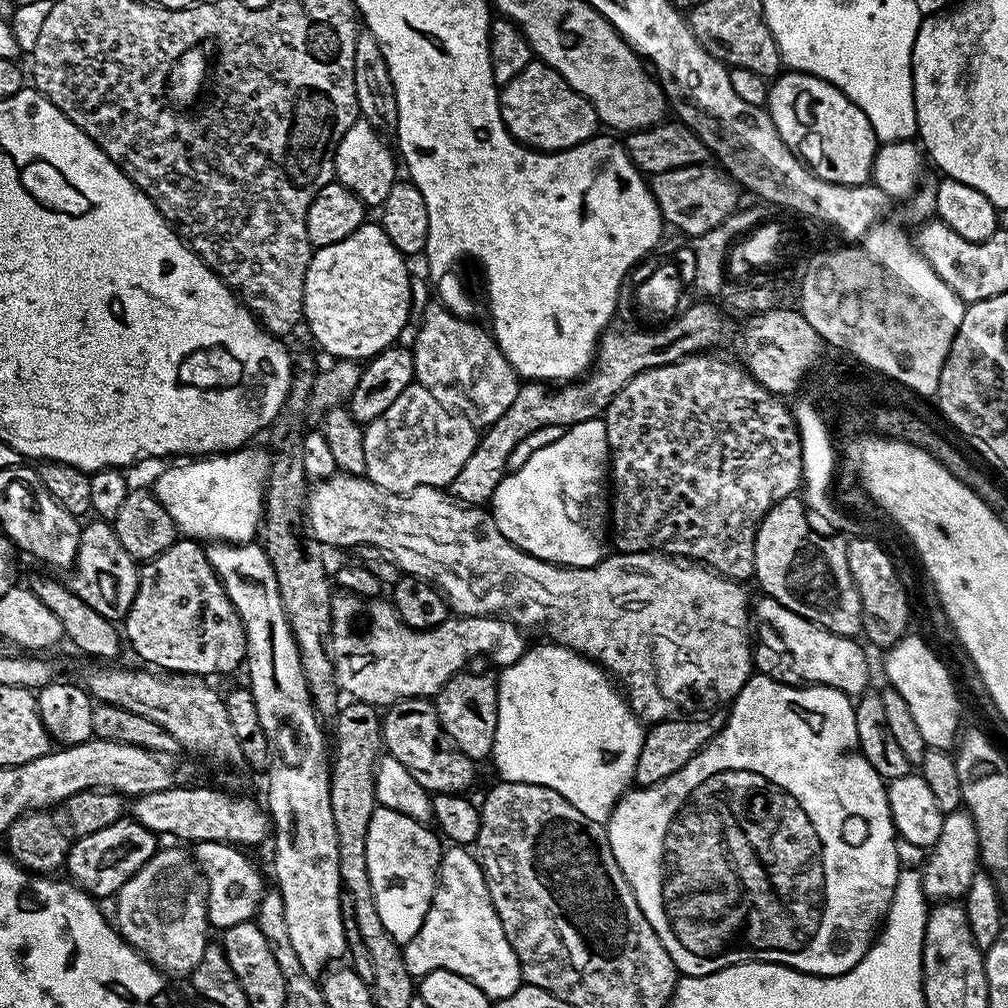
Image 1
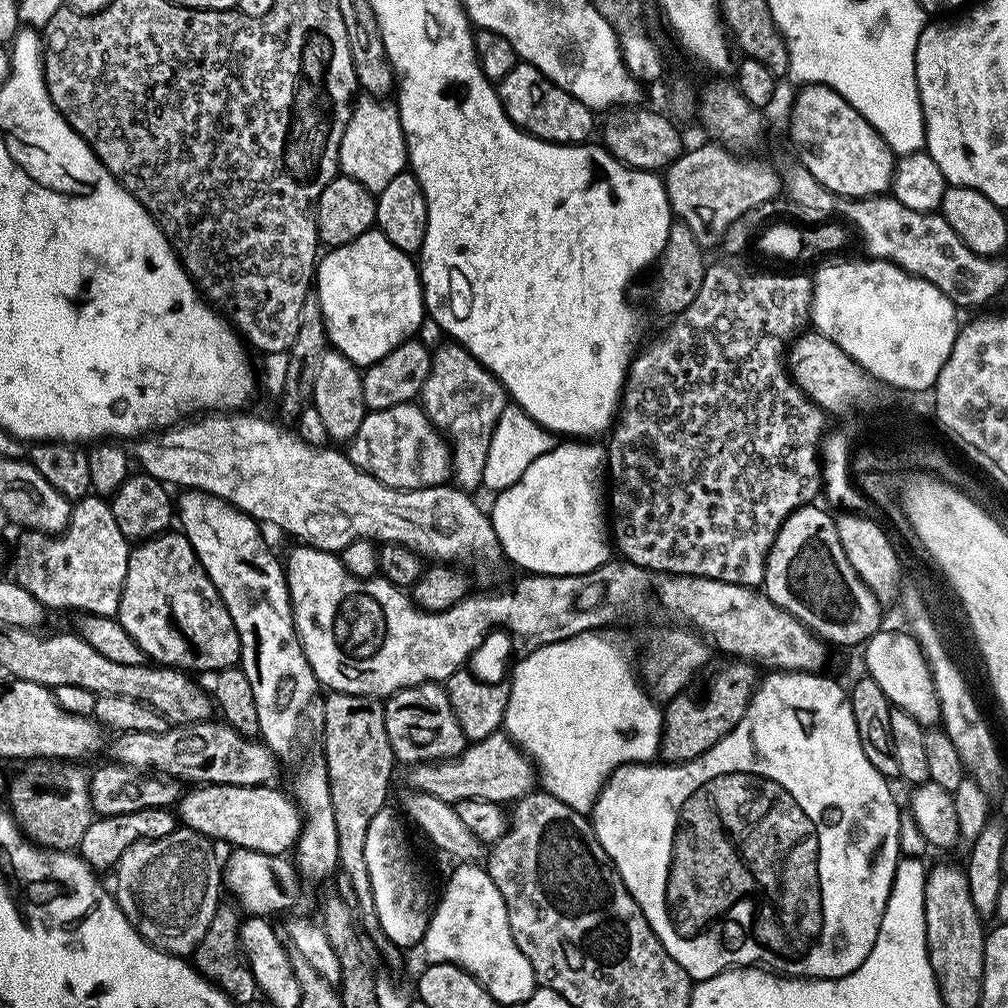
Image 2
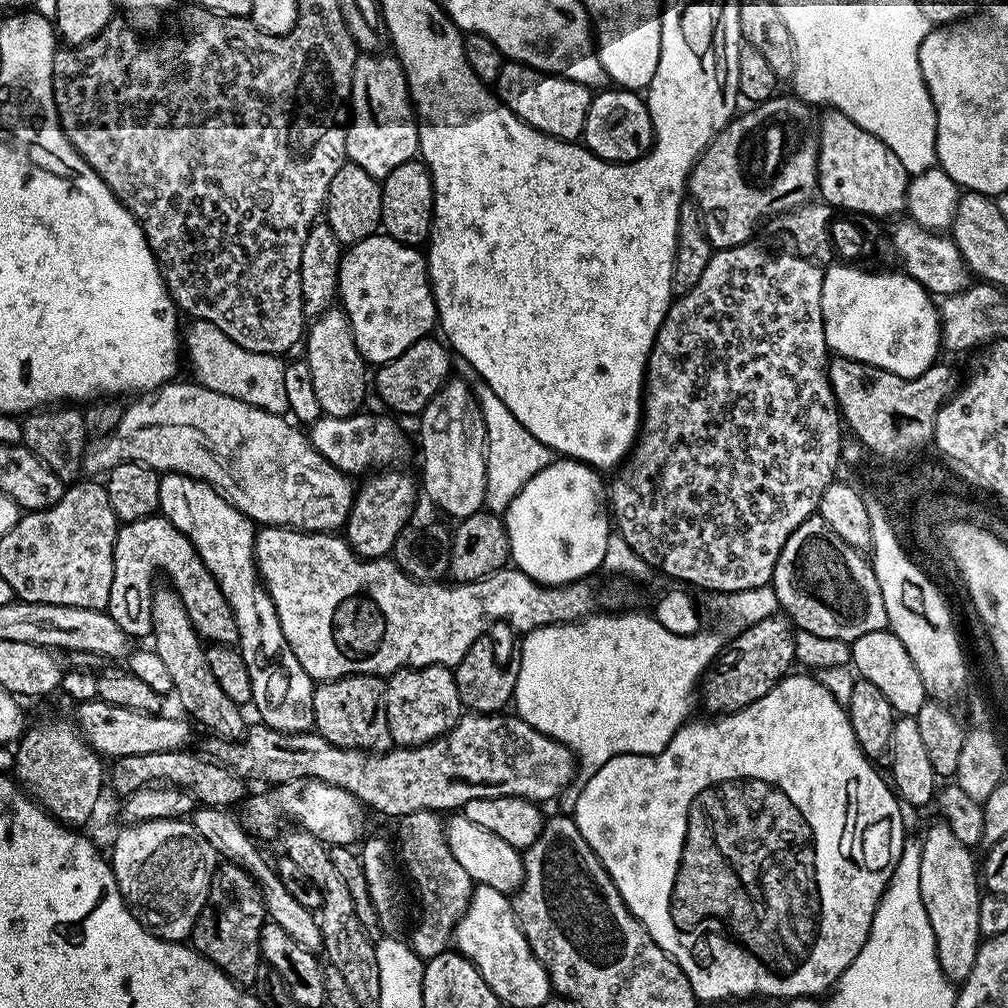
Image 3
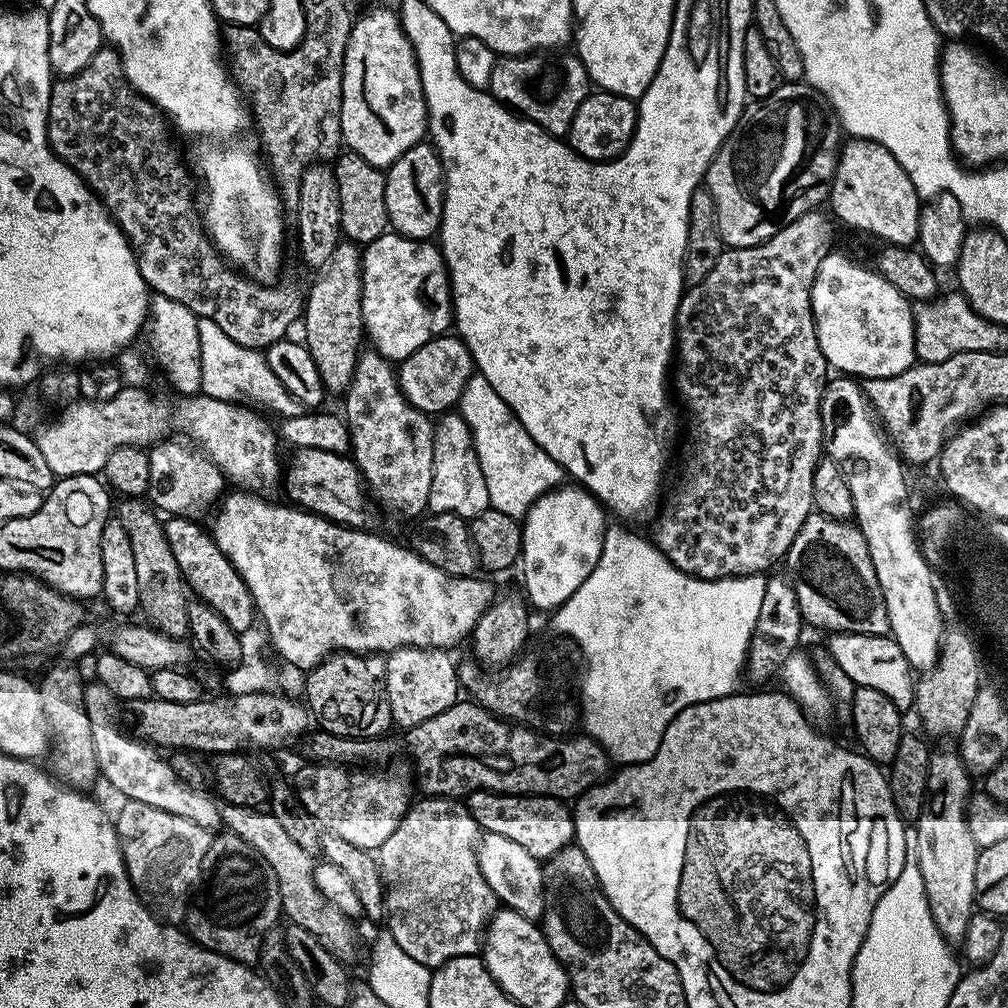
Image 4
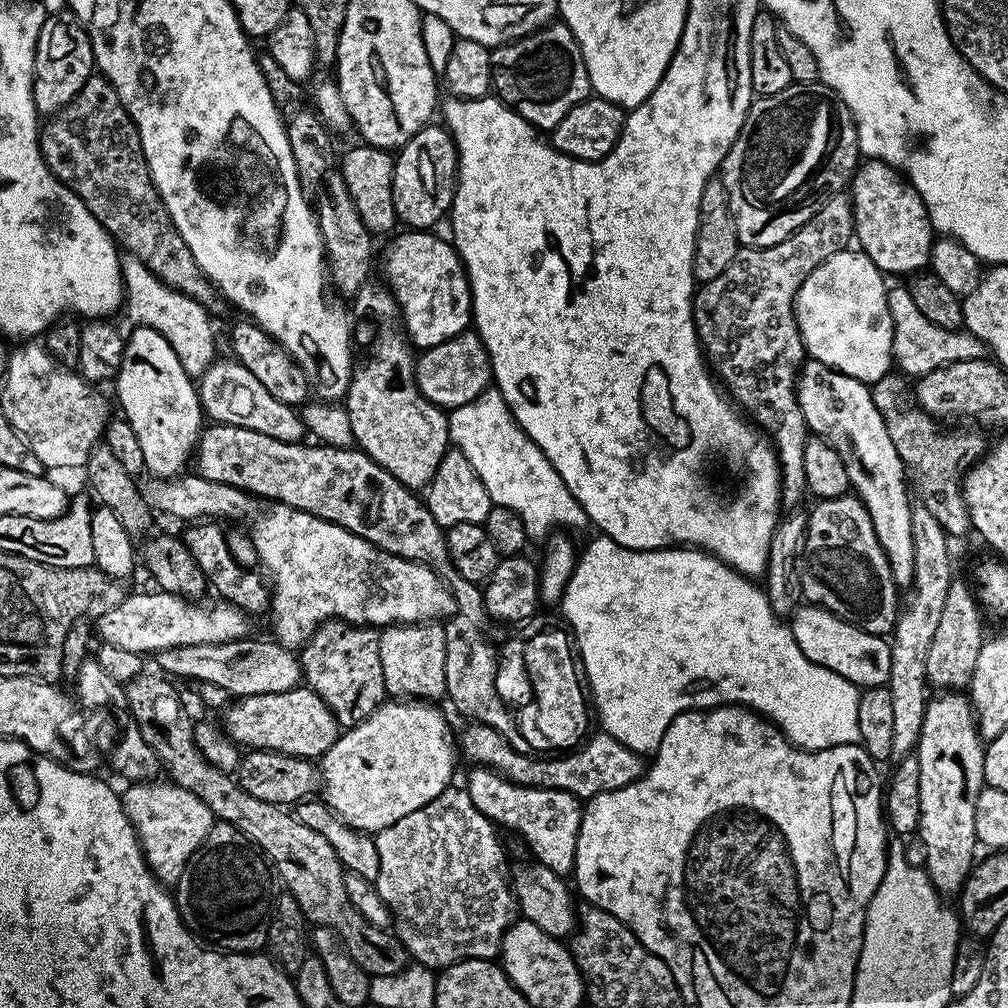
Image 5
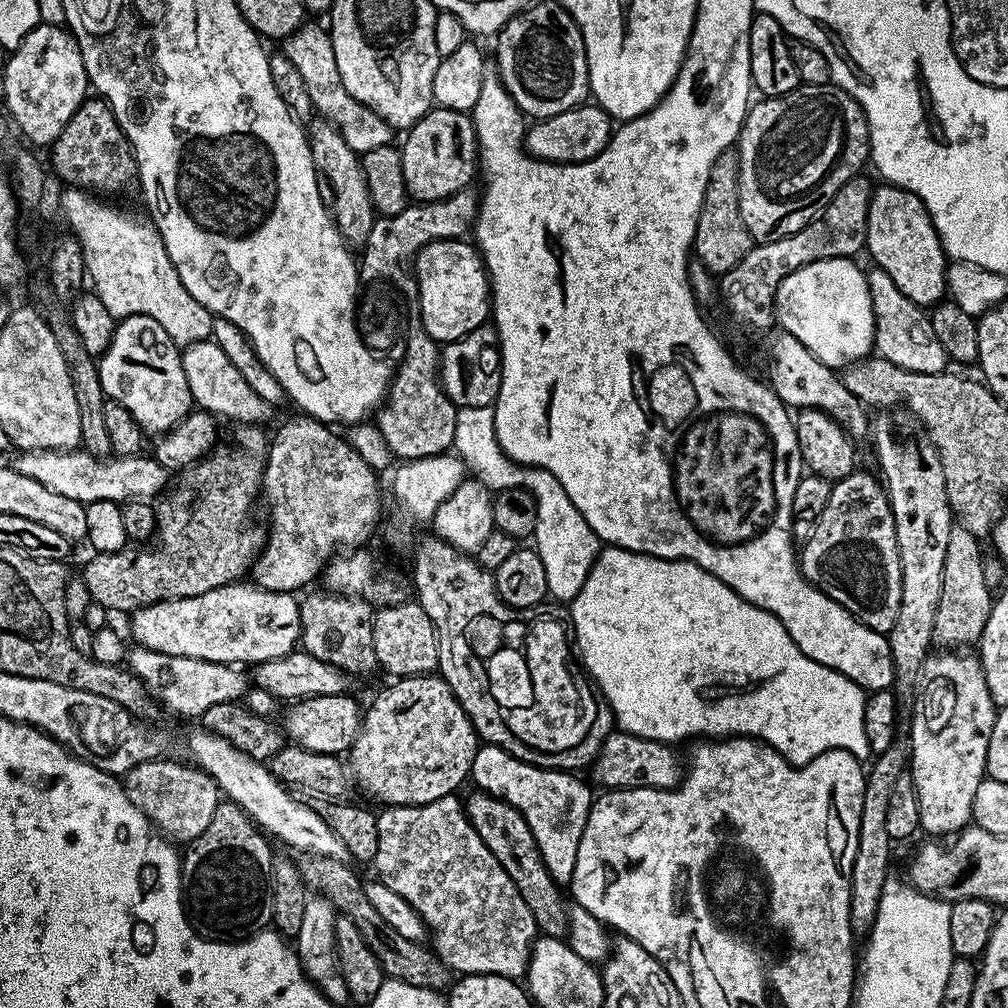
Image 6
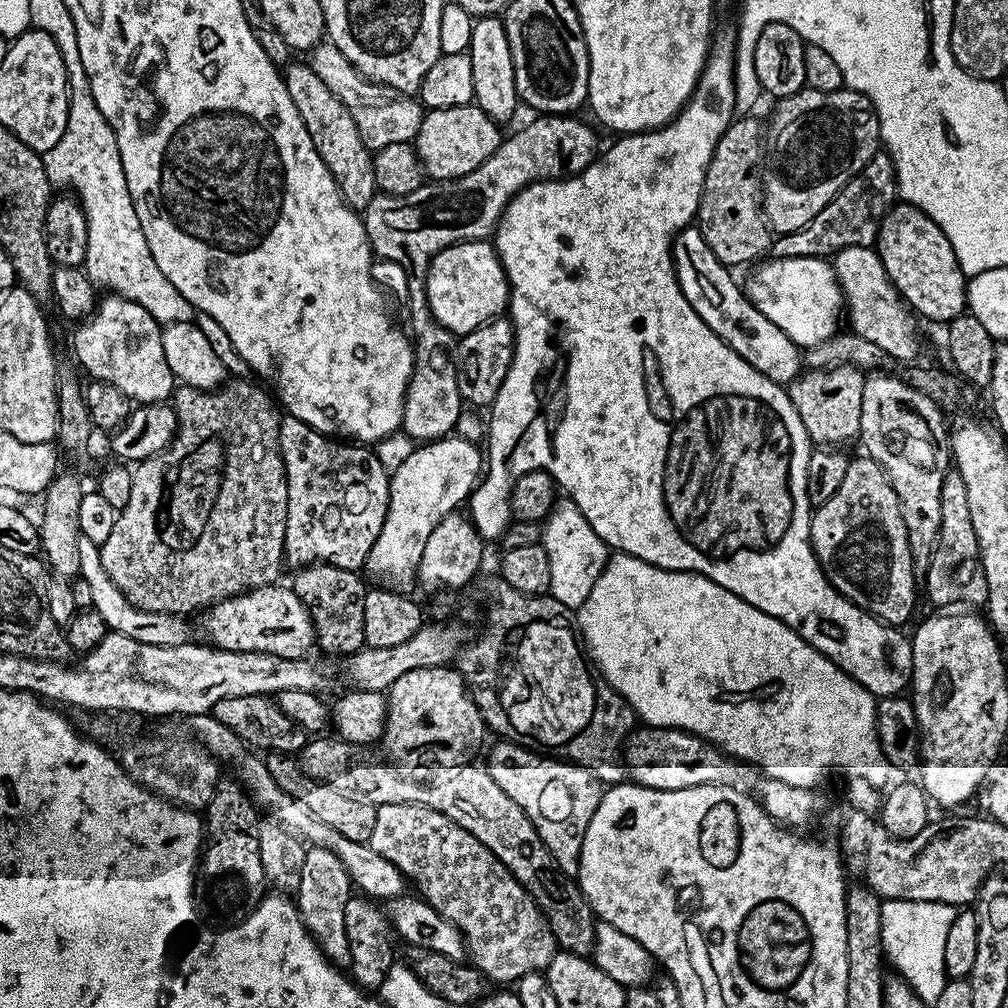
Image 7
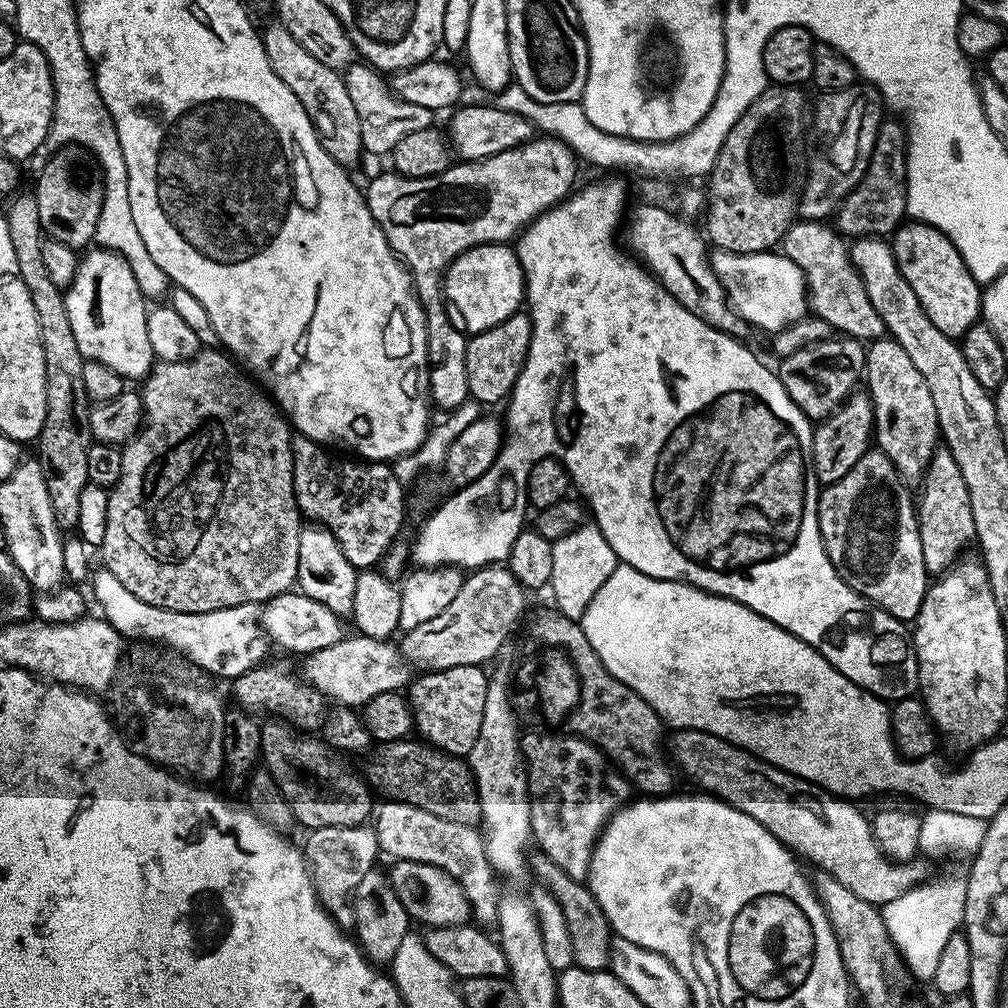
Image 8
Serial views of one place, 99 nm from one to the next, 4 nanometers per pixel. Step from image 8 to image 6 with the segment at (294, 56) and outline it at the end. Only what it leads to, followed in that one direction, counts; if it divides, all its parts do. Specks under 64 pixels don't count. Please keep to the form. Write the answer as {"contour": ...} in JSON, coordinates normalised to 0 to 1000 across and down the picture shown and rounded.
{"contour":[[[311,118],[305,124],[304,134],[319,200],[346,247],[360,247],[375,215],[367,200],[367,187],[363,185],[363,175],[357,164],[358,156],[347,149],[347,145],[343,145],[339,133],[335,133],[335,129],[326,119]]]}

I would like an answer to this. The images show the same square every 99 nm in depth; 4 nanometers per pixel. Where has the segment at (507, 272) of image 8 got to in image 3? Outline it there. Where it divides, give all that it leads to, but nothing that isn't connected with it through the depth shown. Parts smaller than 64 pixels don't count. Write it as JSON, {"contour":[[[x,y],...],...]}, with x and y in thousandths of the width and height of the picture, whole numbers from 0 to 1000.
{"contour":[[[374,232],[348,243],[337,255],[336,301],[345,313],[349,334],[366,362],[376,363],[395,355],[411,339],[422,336],[435,321],[429,279],[425,277],[425,259],[416,245],[400,242],[384,232]]]}

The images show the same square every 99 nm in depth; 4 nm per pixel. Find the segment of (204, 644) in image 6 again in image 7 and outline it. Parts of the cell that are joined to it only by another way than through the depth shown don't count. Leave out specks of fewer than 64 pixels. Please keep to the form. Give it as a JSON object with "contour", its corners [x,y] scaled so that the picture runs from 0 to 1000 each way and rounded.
{"contour":[[[273,578],[249,583],[239,591],[229,591],[209,603],[203,603],[197,615],[207,631],[205,634],[223,647],[263,647],[289,655],[305,652],[306,646],[312,643],[312,626],[306,603],[300,601],[289,582],[278,582],[277,578]]]}

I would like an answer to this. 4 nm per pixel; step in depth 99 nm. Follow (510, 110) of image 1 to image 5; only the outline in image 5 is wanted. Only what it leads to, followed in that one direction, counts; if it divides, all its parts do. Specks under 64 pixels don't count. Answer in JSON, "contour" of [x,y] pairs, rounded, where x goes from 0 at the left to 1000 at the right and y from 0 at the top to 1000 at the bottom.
{"contour":[[[545,22],[524,36],[487,49],[488,53],[488,91],[499,102],[509,107],[514,114],[522,117],[533,129],[547,129],[562,117],[562,113],[571,103],[576,103],[585,94],[583,70],[577,58],[577,50],[569,34],[559,22]]]}

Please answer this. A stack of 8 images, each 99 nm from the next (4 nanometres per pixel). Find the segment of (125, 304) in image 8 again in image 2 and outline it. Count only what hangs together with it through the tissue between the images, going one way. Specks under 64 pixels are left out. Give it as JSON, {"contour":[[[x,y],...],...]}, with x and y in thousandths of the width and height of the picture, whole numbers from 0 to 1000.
{"contour":[[[183,486],[180,487],[178,491],[173,500],[174,507],[177,509],[178,527],[188,538],[188,542],[192,546],[196,558],[204,565],[208,577],[212,577],[212,581],[216,585],[216,589],[220,593],[224,605],[228,605],[228,613],[232,613],[232,621],[236,625],[236,633],[238,634],[237,662],[241,664],[244,673],[248,675],[249,684],[252,685],[252,695],[256,706],[256,720],[258,721],[257,733],[274,749],[275,755],[277,755],[281,761],[283,758],[284,761],[290,762],[290,784],[288,783],[288,786],[292,791],[294,801],[298,803],[300,811],[298,829],[295,831],[292,840],[292,856],[299,870],[306,871],[306,869],[311,869],[312,872],[317,873],[320,869],[327,868],[329,864],[332,866],[337,855],[335,851],[335,823],[331,819],[331,800],[327,796],[325,758],[321,754],[321,690],[319,689],[319,680],[317,676],[314,675],[312,665],[308,661],[308,657],[300,645],[298,634],[294,628],[292,613],[290,612],[290,598],[288,597],[288,589],[286,588],[286,572],[284,570],[283,561],[280,559],[279,553],[277,556],[277,554],[266,545],[266,540],[262,537],[261,530],[258,529],[258,527],[260,527],[259,521],[251,516],[246,509],[239,508],[237,504],[233,504],[231,500],[226,500],[222,496],[213,495],[206,488]]]}

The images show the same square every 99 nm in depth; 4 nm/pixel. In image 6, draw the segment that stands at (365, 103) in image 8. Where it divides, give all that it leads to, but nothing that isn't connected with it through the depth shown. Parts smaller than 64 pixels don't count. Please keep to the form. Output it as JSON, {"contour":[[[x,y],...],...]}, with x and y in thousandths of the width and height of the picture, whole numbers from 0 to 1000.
{"contour":[[[303,22],[298,25],[292,34],[288,34],[280,41],[280,50],[288,62],[300,73],[300,81],[304,81],[304,89],[308,89],[308,101],[311,108],[320,118],[326,119],[339,133],[343,145],[355,153],[375,149],[375,145],[383,145],[390,142],[391,128],[382,121],[375,113],[371,113],[343,85],[339,85],[339,73],[335,73],[335,58],[331,58],[331,46],[326,29],[317,24]]]}

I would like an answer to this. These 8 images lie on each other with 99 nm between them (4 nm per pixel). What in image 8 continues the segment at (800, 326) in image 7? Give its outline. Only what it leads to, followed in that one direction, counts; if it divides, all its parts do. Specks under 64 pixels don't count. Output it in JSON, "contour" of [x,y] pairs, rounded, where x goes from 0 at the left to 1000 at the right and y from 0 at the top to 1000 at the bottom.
{"contour":[[[710,248],[704,257],[712,280],[722,293],[722,301],[747,326],[755,325],[761,331],[769,331],[781,321],[799,315],[804,298],[800,293],[798,273],[792,263],[773,249],[732,252]]]}

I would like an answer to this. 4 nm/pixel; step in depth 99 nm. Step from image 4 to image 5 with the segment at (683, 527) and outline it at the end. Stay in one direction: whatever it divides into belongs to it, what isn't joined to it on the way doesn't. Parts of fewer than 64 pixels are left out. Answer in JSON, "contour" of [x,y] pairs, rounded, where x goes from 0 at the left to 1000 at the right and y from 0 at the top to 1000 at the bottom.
{"contour":[[[834,192],[823,196],[823,200],[819,200],[819,204],[808,212],[808,216],[804,216],[804,220],[784,232],[784,236],[772,240],[772,244],[735,245],[728,260],[724,260],[724,264],[720,264],[712,276],[694,282],[687,295],[687,324],[690,326],[690,336],[700,350],[700,360],[717,388],[764,434],[774,454],[774,484],[778,488],[777,499],[786,500],[782,502],[793,501],[790,499],[800,492],[796,446],[804,432],[790,394],[790,374],[794,372],[800,357],[796,331],[790,318],[790,290],[811,264],[842,245],[841,237],[846,237],[848,228],[844,193]]]}

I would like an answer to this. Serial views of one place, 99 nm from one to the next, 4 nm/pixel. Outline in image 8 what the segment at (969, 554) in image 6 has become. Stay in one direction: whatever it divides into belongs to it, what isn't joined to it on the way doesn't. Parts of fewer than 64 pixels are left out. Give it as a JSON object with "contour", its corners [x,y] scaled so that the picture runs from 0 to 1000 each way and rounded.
{"contour":[[[930,442],[912,477],[911,515],[915,534],[915,558],[919,558],[922,572],[940,567],[953,555],[952,547],[967,537],[966,506],[962,506],[962,486],[946,450],[938,442]]]}

